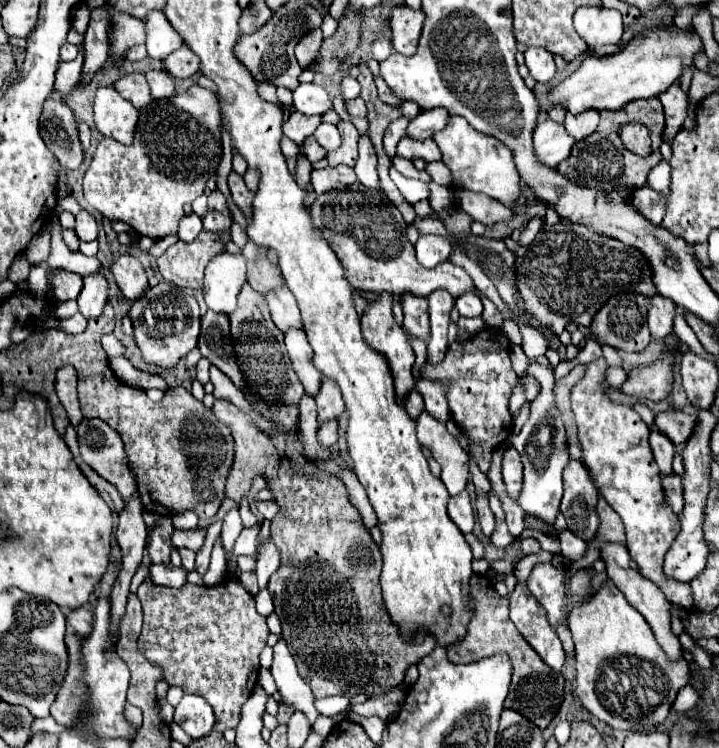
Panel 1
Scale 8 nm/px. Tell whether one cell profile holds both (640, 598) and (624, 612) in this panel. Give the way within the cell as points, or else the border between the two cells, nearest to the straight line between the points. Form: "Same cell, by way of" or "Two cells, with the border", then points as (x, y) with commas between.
Two cells, with the border (608, 579), (612, 579), (617, 589), (620, 589), (621, 593), (624, 594), (626, 600), (644, 616), (644, 620), (652, 628), (658, 644), (664, 651)

